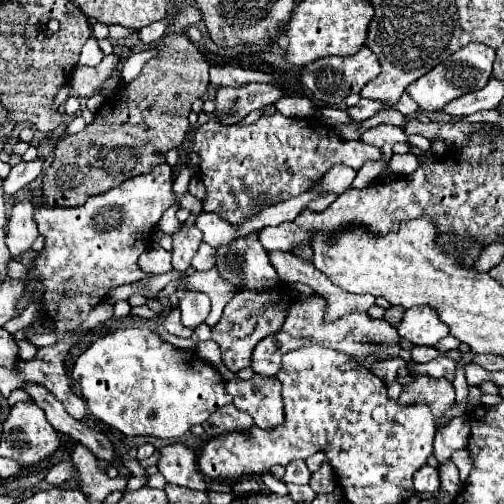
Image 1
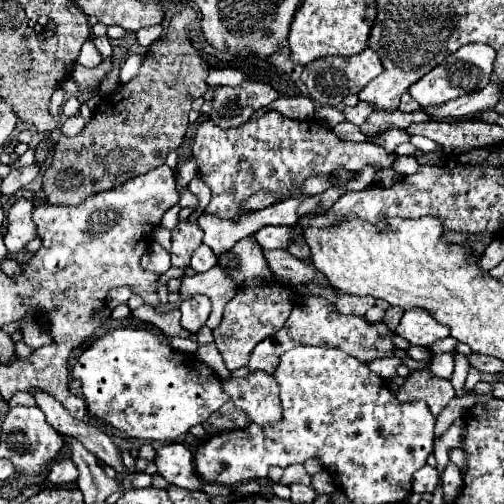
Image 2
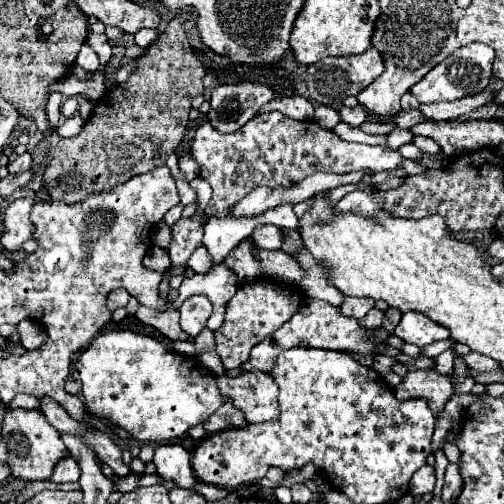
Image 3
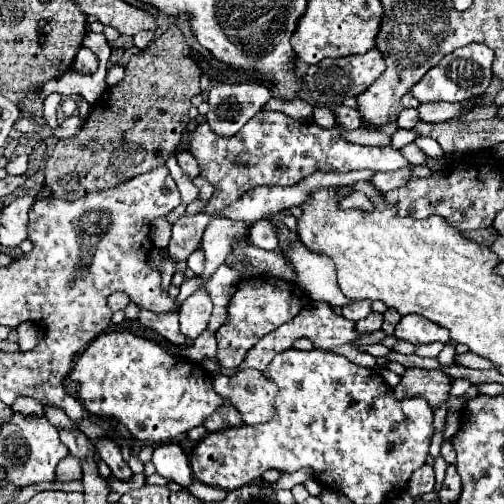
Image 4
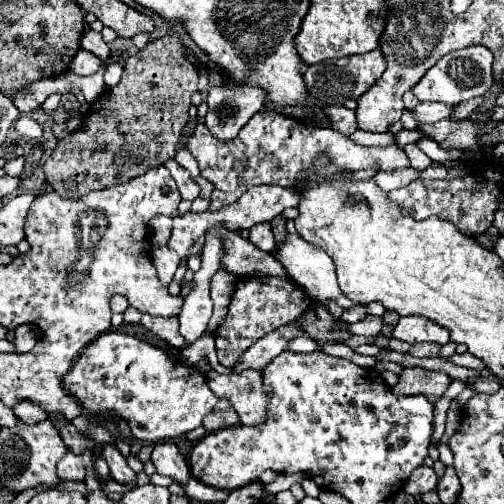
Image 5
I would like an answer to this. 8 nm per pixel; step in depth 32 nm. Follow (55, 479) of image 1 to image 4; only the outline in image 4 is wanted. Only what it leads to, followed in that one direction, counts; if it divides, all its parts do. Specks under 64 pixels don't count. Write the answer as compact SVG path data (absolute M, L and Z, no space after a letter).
M66 456L58 462L56 466L56 480L58 482L68 482L68 480L80 480L82 478L82 468L80 460L74 456Z

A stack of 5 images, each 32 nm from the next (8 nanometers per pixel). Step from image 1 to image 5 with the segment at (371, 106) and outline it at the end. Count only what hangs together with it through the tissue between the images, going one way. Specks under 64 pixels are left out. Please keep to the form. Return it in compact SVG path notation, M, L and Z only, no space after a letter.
M332 106L332 108L326 108L326 114L332 120L332 128L340 130L342 134L352 134L358 128L354 110L348 110L344 106Z

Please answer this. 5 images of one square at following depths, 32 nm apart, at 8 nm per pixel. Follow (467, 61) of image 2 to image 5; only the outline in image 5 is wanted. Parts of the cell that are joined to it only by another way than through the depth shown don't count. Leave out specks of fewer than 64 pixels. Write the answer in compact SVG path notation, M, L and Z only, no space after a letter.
M468 46L464 50L456 50L446 54L436 66L424 74L424 80L412 88L414 96L420 102L446 102L460 104L464 100L482 96L492 86L492 52L486 46Z

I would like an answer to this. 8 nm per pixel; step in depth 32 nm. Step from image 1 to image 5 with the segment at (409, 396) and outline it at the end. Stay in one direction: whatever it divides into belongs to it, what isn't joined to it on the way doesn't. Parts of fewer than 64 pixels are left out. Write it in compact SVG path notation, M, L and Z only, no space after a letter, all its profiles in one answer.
M404 368L398 384L392 386L392 392L394 396L400 396L400 398L422 394L428 400L432 400L432 404L436 404L448 390L450 382L452 380L448 380L444 372L432 372L424 368Z

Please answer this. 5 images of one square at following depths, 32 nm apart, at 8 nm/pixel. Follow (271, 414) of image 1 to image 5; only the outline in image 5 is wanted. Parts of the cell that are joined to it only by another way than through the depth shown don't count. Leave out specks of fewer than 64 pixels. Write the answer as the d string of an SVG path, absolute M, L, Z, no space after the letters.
M210 370L208 382L216 396L230 400L240 416L240 424L256 426L268 418L270 394L264 390L262 372L244 370L238 374L218 374Z

